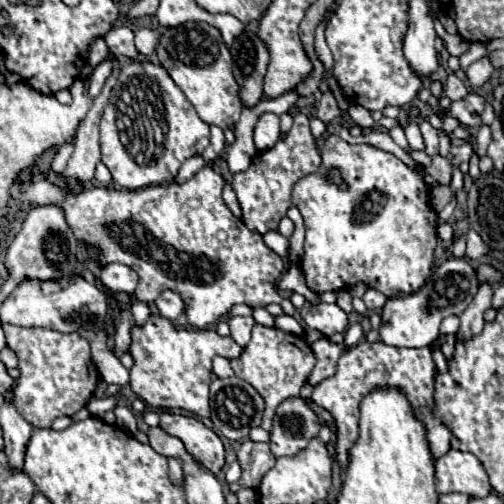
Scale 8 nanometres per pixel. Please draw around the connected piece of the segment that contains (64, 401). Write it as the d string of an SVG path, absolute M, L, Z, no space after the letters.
M4 325L6 341L8 347L14 349L20 357L20 379L16 381L14 387L14 407L18 413L32 425L32 427L50 427L50 423L56 417L72 417L78 409L82 409L88 399L94 395L94 389L98 385L98 371L92 363L90 357L90 345L86 339L82 339L78 333L58 333L52 329L42 329L42 327L14 327L14 325Z

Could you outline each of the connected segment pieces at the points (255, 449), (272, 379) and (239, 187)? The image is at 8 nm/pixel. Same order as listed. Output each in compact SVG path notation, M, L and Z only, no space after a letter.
M244 441L238 449L238 463L242 469L242 477L230 485L230 491L236 493L242 487L248 489L258 489L262 477L266 475L268 469L274 465L274 455L270 453L268 443L254 443L254 441Z
M254 325L250 343L244 347L242 355L232 359L230 363L232 363L234 373L240 379L244 379L246 383L250 383L266 403L264 415L262 415L262 429L270 431L270 417L274 415L274 409L284 399L299 396L302 385L308 381L308 375L314 367L314 361L316 361L314 353L302 337L292 335L292 333L284 333L284 331L274 329L274 327L270 329L270 327Z
M296 113L294 125L286 135L286 139L280 139L278 145L274 145L272 149L258 153L252 159L250 169L234 175L232 189L240 201L244 225L262 235L266 231L276 231L280 219L292 205L292 187L296 185L298 179L316 173L318 165L320 165L320 153L316 147L316 139L310 133L310 119L302 113Z

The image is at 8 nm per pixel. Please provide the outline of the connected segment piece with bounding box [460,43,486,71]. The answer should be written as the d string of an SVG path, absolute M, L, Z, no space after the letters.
M474 43L462 57L460 57L460 69L464 69L466 71L466 67L470 65L470 63L474 63L474 61L478 61L480 57L484 57L486 55L486 49L484 49L484 45L482 43Z

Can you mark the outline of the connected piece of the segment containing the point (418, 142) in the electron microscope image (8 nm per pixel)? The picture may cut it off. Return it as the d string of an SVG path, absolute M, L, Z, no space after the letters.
M408 121L408 123L404 125L404 133L406 133L406 139L408 139L408 143L410 143L412 149L420 149L420 151L424 151L424 143L422 143L422 135L420 135L418 123Z

